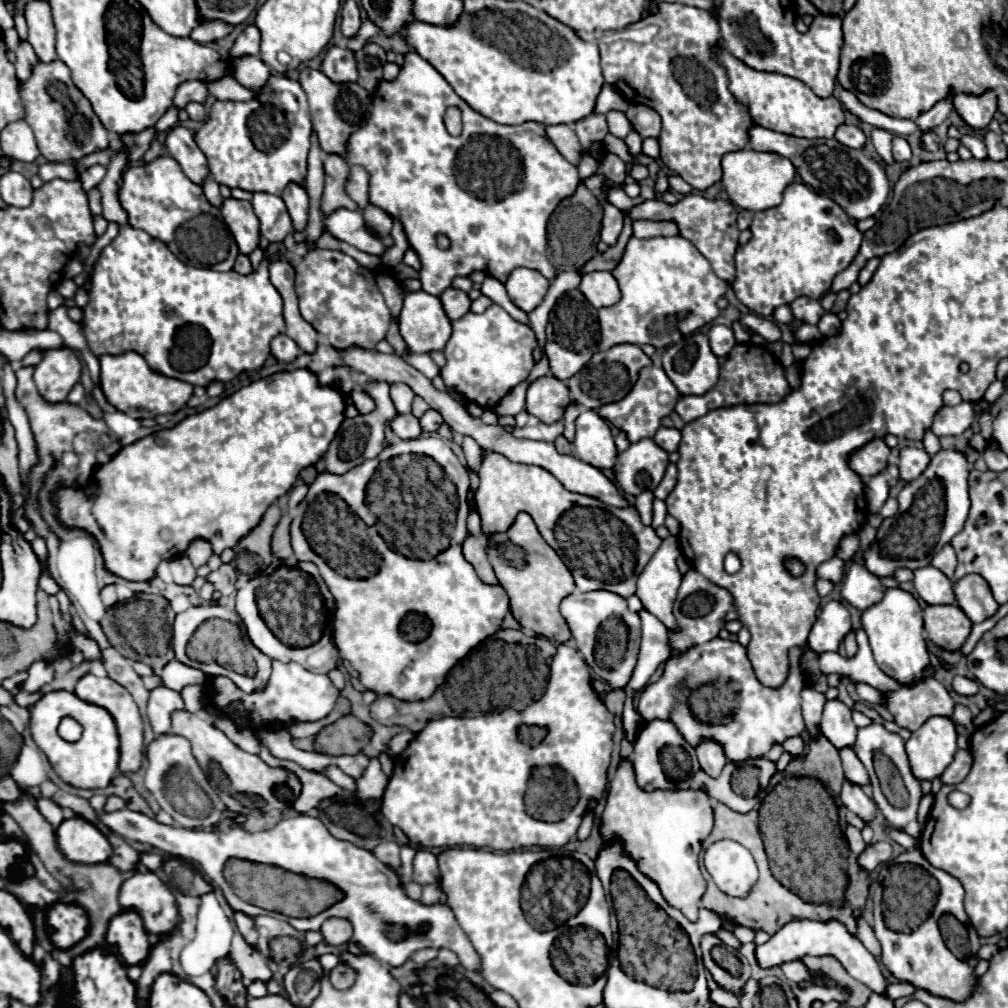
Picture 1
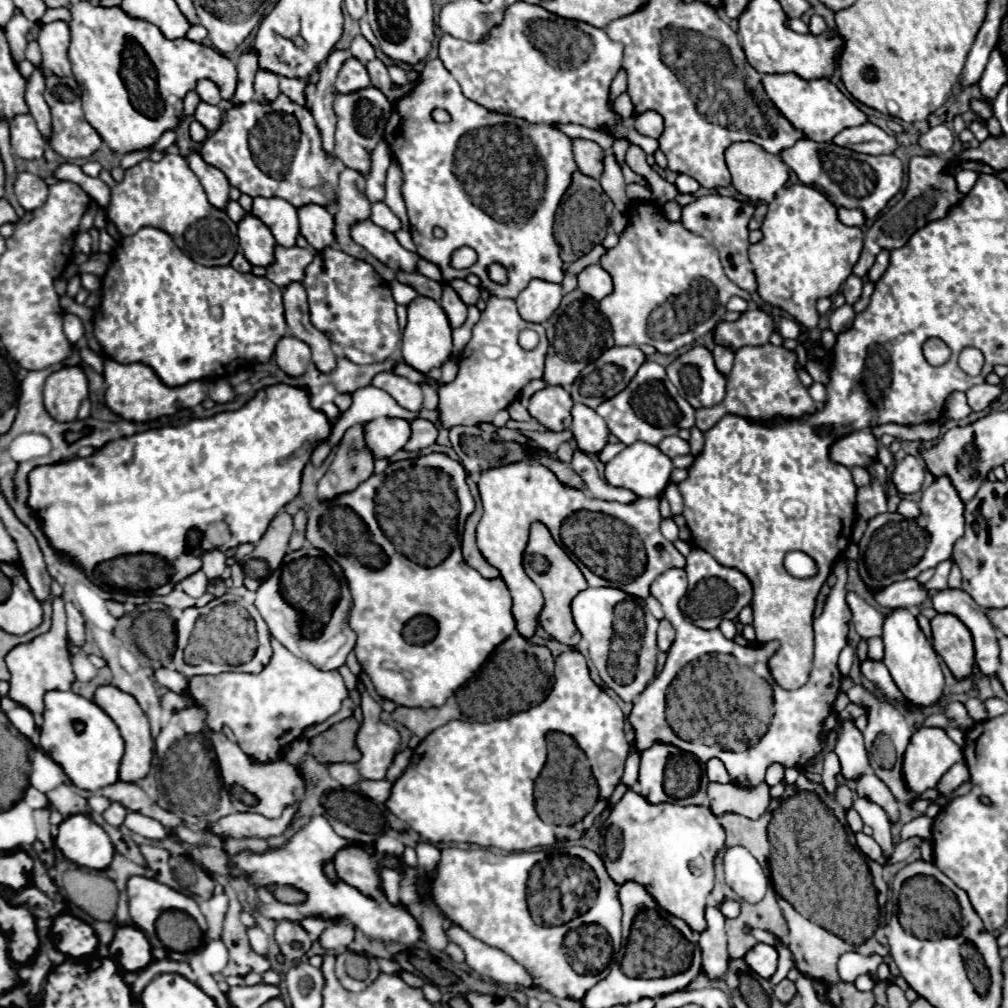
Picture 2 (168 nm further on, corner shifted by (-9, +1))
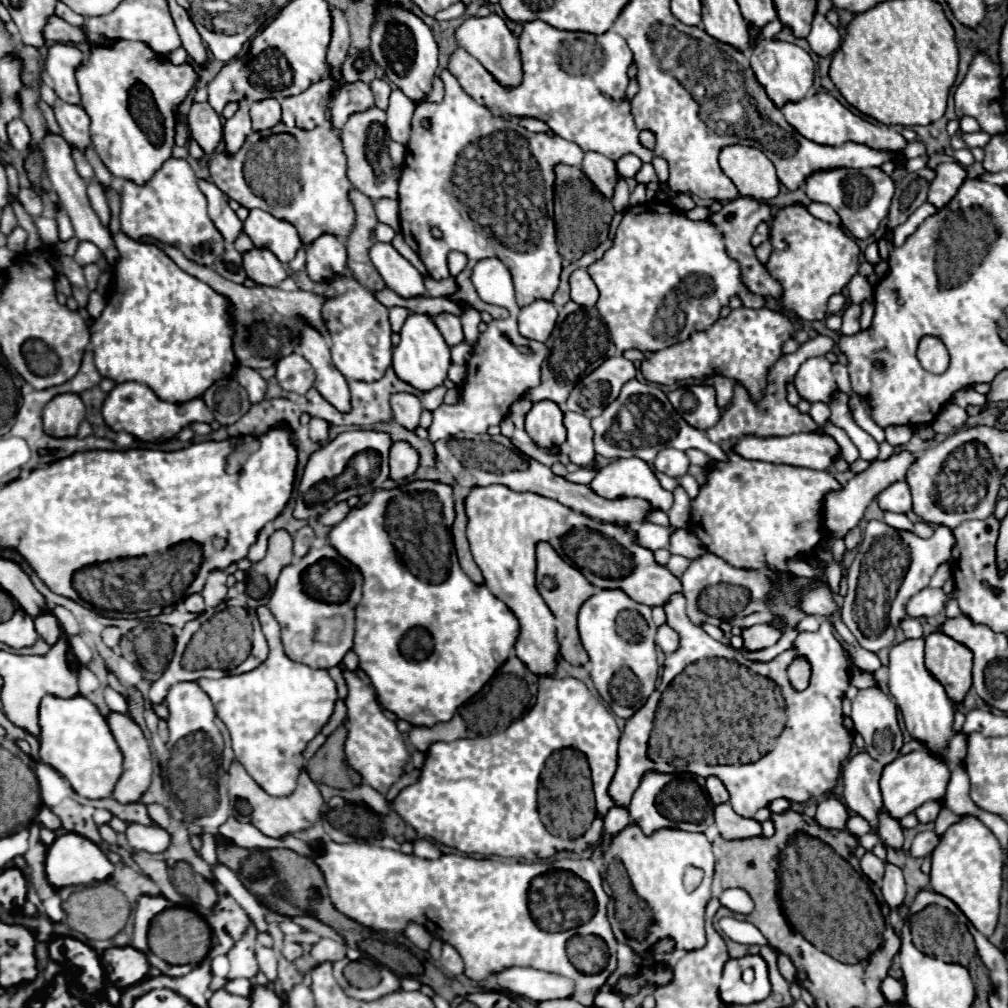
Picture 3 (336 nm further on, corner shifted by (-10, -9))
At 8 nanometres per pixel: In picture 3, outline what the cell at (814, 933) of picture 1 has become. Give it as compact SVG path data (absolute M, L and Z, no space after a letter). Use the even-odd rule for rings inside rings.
M744 956L738 960L730 960L724 966L720 980L720 998L724 1004L754 1004L762 1002L770 994L768 980L768 964L762 956ZM744 968L754 968L756 978L752 984L742 980Z

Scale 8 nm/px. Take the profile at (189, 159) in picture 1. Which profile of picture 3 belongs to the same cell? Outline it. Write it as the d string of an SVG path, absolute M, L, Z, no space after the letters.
M198 180L198 186L208 198L208 216L212 218L214 226L220 230L226 242L234 242L242 230L242 222L238 220L236 212L228 206L226 194L222 194L222 190L218 190L218 186L208 180Z

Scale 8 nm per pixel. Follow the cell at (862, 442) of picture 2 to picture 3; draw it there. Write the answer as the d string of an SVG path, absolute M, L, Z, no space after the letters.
M808 432L808 434L792 434L784 438L756 438L756 436L744 436L736 440L734 446L736 454L748 460L762 460L762 462L774 462L774 464L792 464L792 466L804 466L814 470L828 470L834 466L836 458L840 456L838 442L828 434Z

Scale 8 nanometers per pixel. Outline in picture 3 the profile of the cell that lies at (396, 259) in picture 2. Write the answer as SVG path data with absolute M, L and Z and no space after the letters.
M376 242L370 248L370 260L384 278L386 286L396 294L406 298L426 294L426 286L420 272L404 256L400 256L392 244Z

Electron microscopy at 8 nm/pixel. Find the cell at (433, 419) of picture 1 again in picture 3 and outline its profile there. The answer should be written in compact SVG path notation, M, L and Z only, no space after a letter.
M396 442L390 450L390 478L404 480L410 478L418 468L418 450L410 442Z

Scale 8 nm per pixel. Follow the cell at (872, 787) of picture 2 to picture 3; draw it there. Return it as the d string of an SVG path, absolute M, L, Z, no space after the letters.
M882 810L882 814L878 814L878 830L876 830L876 834L880 836L880 840L886 846L896 848L896 850L900 850L900 846L904 842L900 822L896 818L892 818L886 810Z

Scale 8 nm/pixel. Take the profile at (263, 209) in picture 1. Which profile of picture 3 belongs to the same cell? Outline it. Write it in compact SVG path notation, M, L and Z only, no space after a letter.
M250 210L250 216L244 222L244 232L250 236L254 246L270 248L284 264L292 262L296 250L302 246L298 230L294 230L290 222L274 218L264 210Z

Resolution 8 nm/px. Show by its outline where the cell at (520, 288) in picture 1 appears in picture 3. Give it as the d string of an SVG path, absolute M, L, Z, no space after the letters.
M536 300L530 306L524 306L518 316L518 330L522 336L546 342L554 330L558 310L548 300Z

